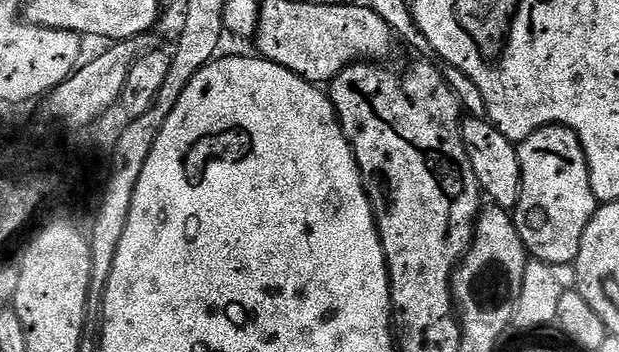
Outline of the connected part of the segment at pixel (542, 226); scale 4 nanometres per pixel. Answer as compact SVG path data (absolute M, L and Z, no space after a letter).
M553 125L535 131L529 139L519 144L518 150L522 185L514 218L524 247L532 259L541 259L550 265L575 264L578 249L582 245L582 233L586 233L586 225L590 225L598 206L590 185L588 162L582 145L569 127Z

